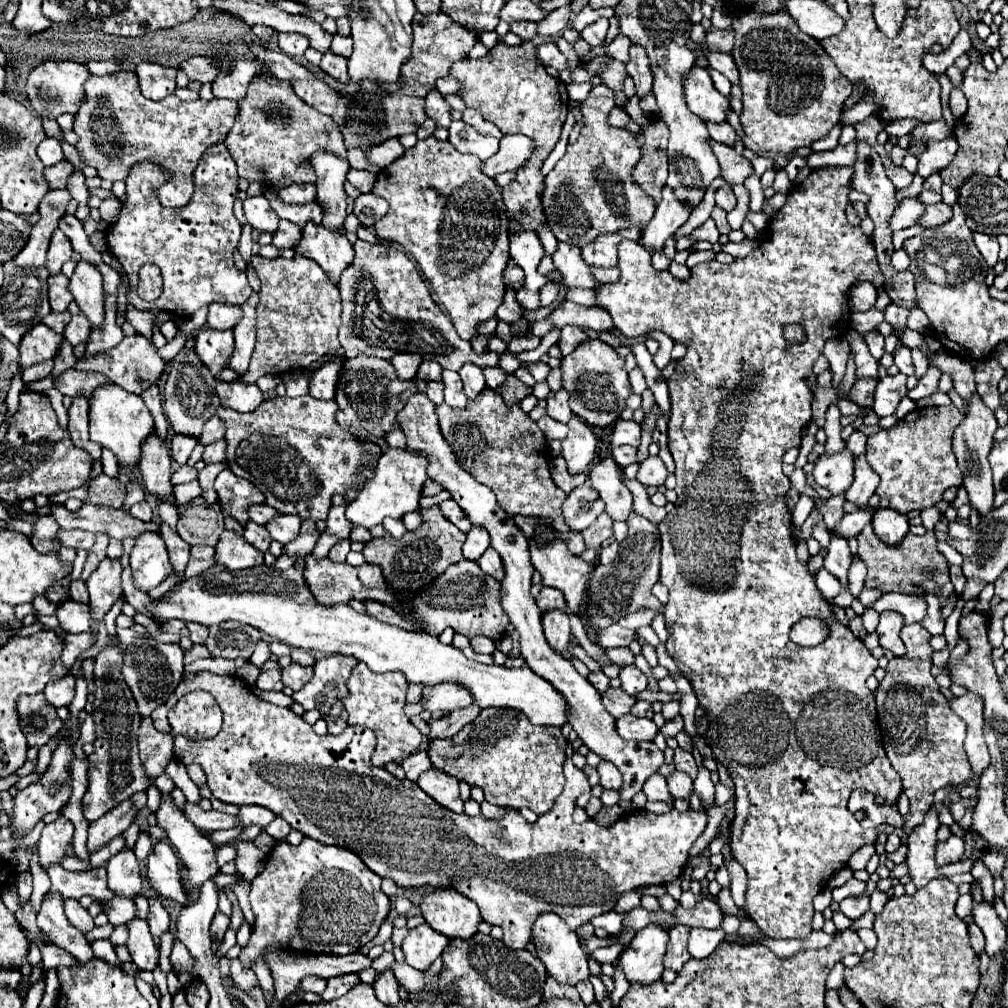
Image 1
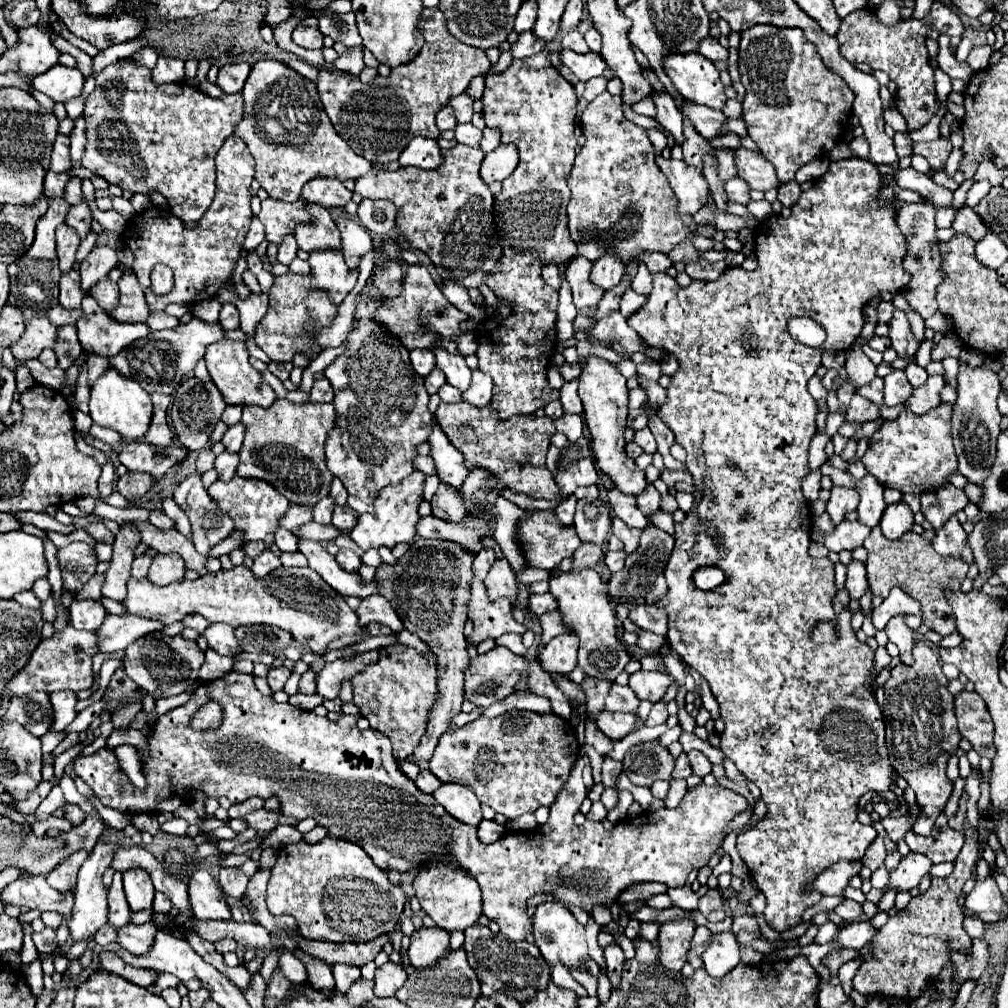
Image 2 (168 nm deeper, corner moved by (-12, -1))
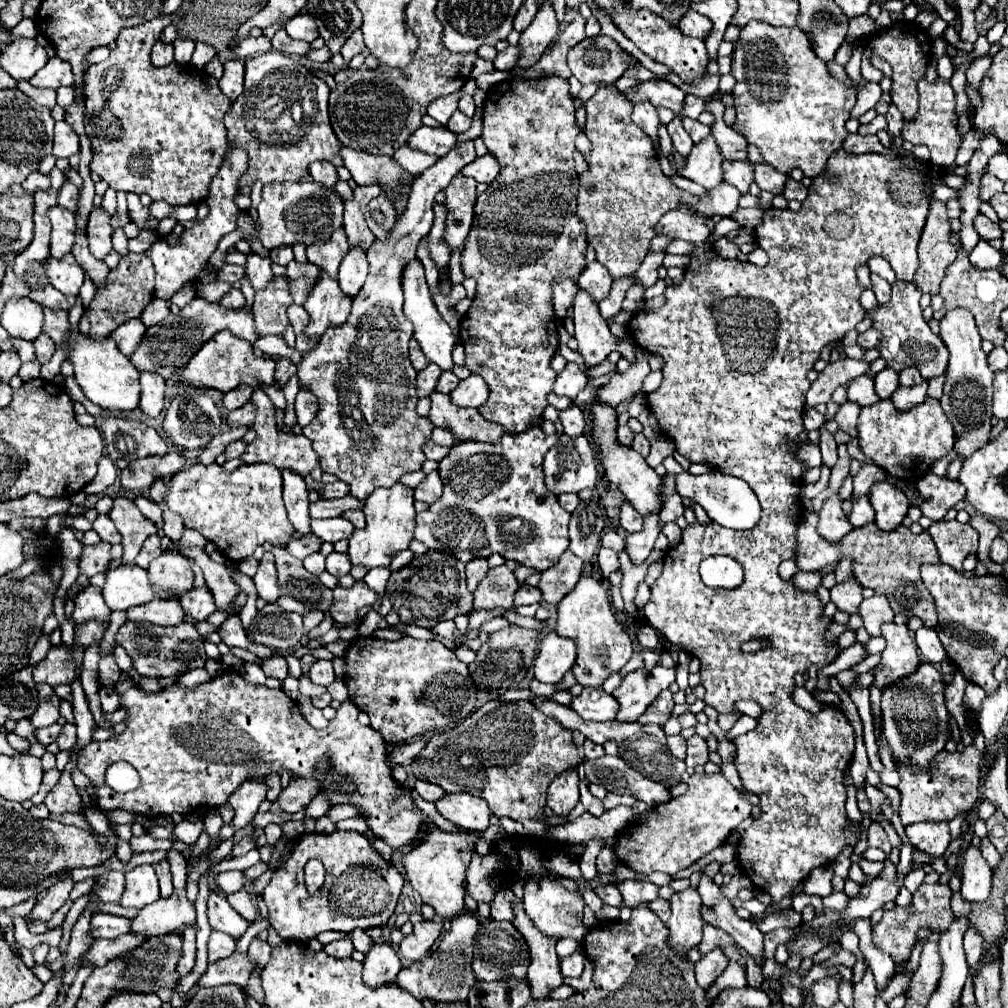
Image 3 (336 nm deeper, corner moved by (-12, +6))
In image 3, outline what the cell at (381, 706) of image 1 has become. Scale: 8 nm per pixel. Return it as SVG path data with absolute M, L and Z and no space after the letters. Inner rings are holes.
M359 636L349 644L343 660L349 666L345 674L345 684L349 682L349 700L353 700L353 704L357 704L357 708L371 718L371 726L377 732L381 732L387 744L409 742L419 734L447 728L449 724L457 724L465 720L475 710L477 690L469 678L467 664L463 664L443 642L435 642L435 640L427 642L411 636L403 636L395 642L387 642L371 636L369 638Z

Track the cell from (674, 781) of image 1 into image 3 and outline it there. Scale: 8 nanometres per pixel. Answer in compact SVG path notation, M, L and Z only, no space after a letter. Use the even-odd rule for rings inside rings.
M669 736L667 738L667 746L669 746L669 750L671 750L671 754L675 756L675 758L679 758L679 760L685 760L685 752L687 752L687 742L685 742L685 738L683 736Z

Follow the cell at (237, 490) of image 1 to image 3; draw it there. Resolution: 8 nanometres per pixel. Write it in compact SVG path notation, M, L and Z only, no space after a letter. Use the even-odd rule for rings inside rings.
M243 464L233 472L223 472L221 466L189 466L177 472L169 482L165 504L169 510L181 514L187 528L201 532L211 540L223 556L243 560L253 556L255 548L263 542L285 546L293 536L283 504L283 478L281 470L273 464Z

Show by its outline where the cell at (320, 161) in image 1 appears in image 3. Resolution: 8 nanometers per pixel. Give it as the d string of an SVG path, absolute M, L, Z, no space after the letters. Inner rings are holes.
M353 246L339 268L339 284L341 290L349 292L349 296L355 296L361 290L361 284L367 276L367 256L361 246Z

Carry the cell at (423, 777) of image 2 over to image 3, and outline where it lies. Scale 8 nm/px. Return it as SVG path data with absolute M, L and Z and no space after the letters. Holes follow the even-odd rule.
M417 780L415 782L415 790L417 790L417 794L421 796L421 798L425 798L427 802L435 802L435 800L439 800L445 792L443 792L443 788L439 788L437 784L433 784L433 782L425 782L425 780Z

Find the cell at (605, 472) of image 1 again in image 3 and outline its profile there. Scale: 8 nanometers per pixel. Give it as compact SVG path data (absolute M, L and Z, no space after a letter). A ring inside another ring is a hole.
M627 500L621 504L621 512L619 512L619 516L621 516L621 526L627 530L627 534L633 534L633 532L641 530L643 516L641 516L641 514L639 514Z

